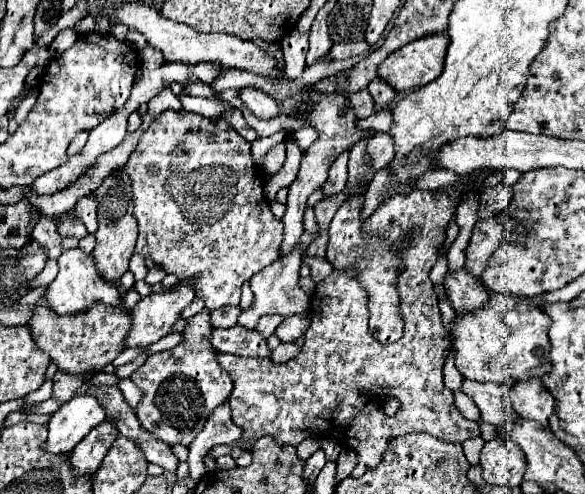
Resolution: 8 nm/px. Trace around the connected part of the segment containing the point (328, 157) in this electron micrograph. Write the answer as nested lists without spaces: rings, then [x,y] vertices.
[[[304,87],[292,97],[286,97],[282,101],[276,99],[276,103],[284,115],[296,117],[296,119],[298,117],[308,119],[310,125],[318,131],[318,139],[308,147],[308,151],[302,157],[296,181],[288,187],[290,193],[288,193],[288,201],[286,201],[286,213],[282,217],[282,223],[284,223],[282,253],[288,253],[294,247],[294,241],[298,241],[298,237],[304,233],[302,215],[306,209],[308,195],[312,195],[316,189],[320,189],[322,183],[328,179],[328,169],[332,167],[336,157],[342,155],[344,151],[348,151],[350,147],[354,147],[354,143],[358,143],[360,139],[370,137],[370,133],[356,127],[356,115],[354,115],[354,109],[352,109],[348,97],[338,95],[338,93],[318,93],[318,91],[312,91],[310,87]]]

